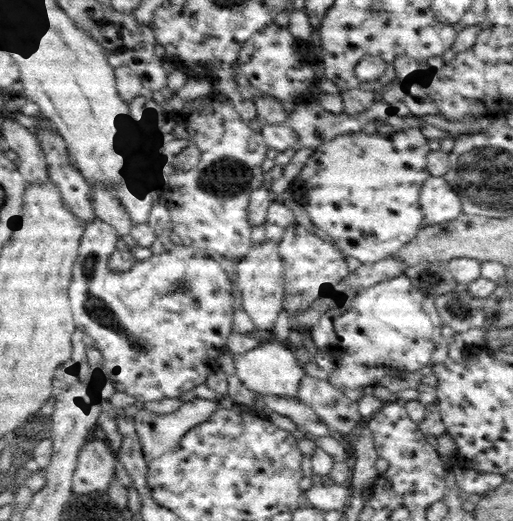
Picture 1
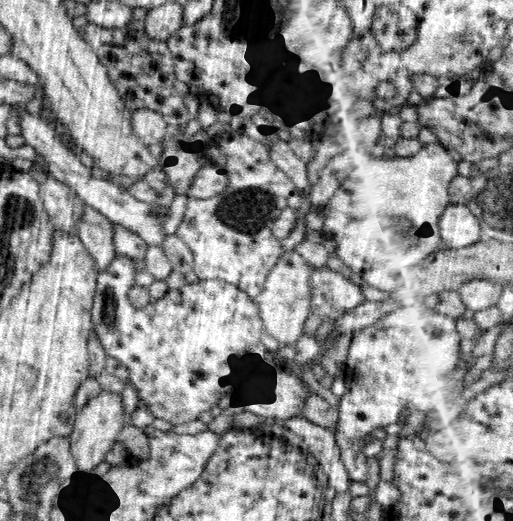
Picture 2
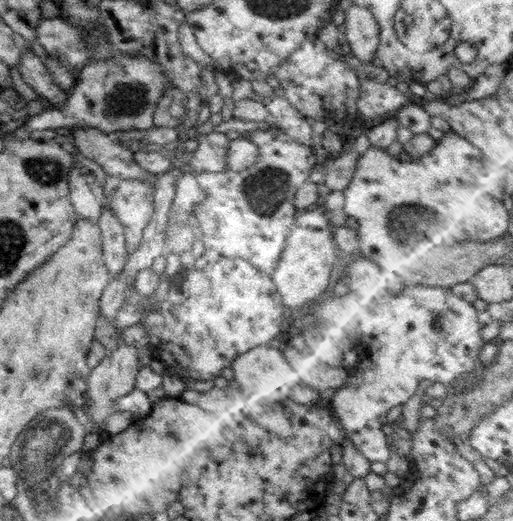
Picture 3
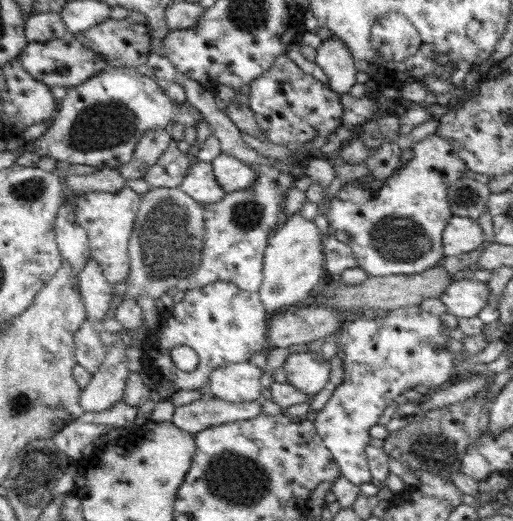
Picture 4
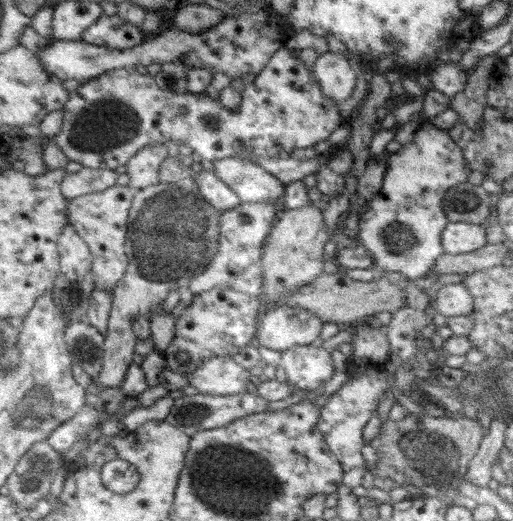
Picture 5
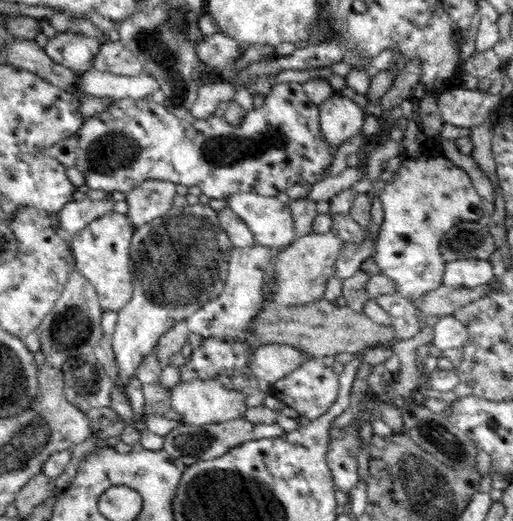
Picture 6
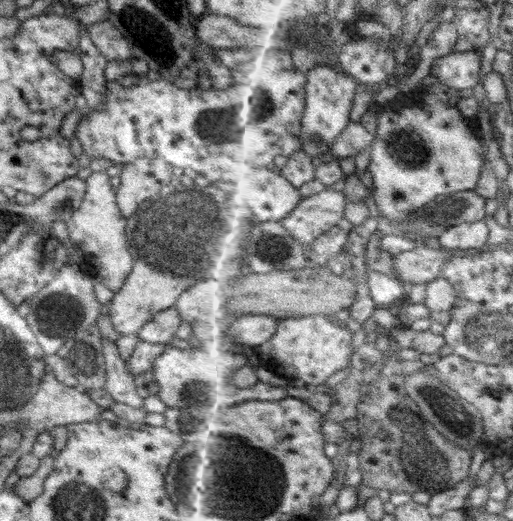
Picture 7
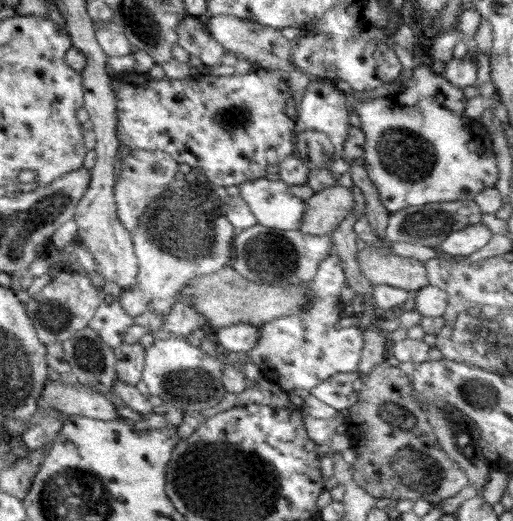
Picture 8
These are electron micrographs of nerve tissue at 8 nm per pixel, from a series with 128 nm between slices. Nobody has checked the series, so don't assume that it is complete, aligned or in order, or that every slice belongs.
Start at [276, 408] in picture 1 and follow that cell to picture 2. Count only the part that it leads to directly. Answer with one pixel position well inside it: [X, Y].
[319, 443]

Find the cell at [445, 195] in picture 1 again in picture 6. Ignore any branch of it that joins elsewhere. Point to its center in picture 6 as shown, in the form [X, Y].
[472, 273]

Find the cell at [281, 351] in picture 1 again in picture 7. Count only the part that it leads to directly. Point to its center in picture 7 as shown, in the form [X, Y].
[187, 378]

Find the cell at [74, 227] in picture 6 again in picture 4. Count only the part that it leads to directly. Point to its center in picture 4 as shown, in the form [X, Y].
[106, 180]

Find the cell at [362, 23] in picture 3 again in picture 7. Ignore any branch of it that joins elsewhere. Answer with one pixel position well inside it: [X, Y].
[330, 92]

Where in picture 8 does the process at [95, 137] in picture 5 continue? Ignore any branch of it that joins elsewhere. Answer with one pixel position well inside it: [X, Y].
[231, 127]

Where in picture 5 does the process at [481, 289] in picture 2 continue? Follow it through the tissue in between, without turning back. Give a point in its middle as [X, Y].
[454, 300]

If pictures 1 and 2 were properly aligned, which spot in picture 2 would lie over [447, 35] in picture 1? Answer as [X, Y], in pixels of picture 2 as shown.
[468, 57]

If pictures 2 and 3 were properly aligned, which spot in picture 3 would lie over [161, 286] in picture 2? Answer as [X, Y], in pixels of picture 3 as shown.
[175, 259]

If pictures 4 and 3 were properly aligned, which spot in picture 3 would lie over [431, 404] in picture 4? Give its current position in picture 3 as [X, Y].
[449, 388]

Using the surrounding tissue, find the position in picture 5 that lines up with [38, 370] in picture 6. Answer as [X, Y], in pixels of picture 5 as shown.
[34, 344]

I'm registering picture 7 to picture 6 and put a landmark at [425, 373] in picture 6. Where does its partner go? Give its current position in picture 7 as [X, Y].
[422, 336]

